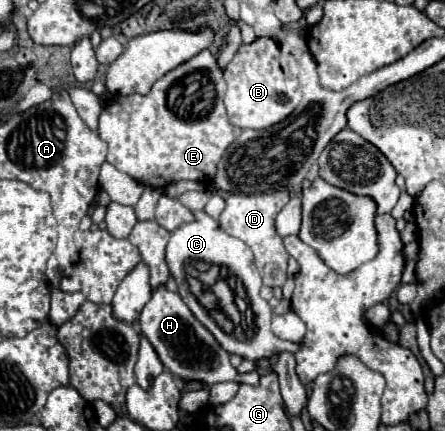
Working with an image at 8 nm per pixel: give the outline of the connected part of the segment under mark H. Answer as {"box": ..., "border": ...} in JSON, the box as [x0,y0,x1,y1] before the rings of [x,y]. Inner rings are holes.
{"box":[139,285,259,385],"border":[[[159,285],[151,299],[145,303],[139,315],[141,333],[155,347],[161,363],[179,379],[203,379],[203,383],[213,385],[221,381],[237,381],[247,385],[259,385],[259,373],[239,373],[229,363],[227,351],[215,343],[213,335],[191,315],[189,307],[179,299],[179,293],[167,291],[165,285]]]}

